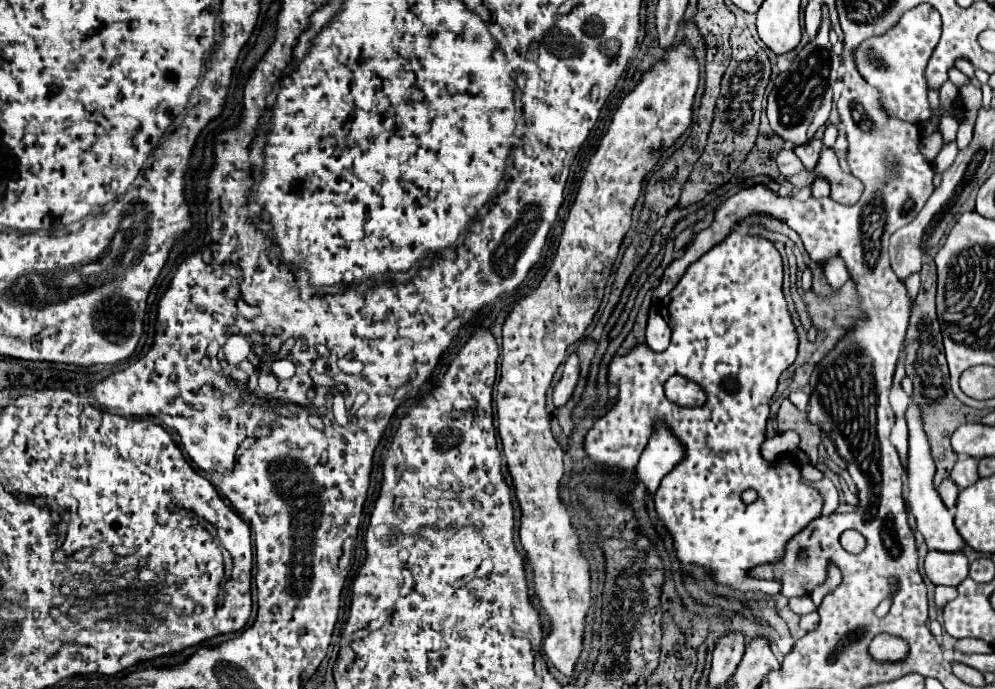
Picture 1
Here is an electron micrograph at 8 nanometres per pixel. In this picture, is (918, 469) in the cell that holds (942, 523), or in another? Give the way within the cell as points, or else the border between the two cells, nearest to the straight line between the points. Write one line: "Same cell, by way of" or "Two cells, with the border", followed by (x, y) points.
Same cell, by way of (926, 497)

